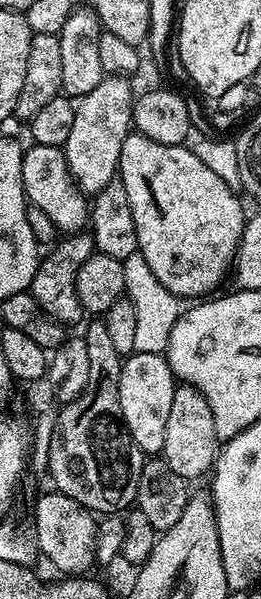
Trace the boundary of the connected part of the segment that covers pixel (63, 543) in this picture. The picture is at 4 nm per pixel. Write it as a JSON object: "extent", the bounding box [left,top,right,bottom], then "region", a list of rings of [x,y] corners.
{"extent":[34,489,98,577],"region":[[[50,489],[34,503],[34,531],[37,550],[41,558],[46,558],[63,576],[78,577],[89,567],[95,566],[94,550],[96,549],[96,529],[98,519],[95,512],[84,505],[72,501],[72,497],[62,495],[57,489]]]}

